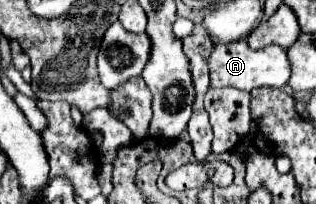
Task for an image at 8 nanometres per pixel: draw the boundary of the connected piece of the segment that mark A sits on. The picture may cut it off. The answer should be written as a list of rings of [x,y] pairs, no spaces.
[[[240,39],[236,43],[214,45],[208,65],[210,65],[210,87],[214,89],[216,87],[236,87],[242,91],[250,91],[256,87],[284,87],[290,77],[286,49],[272,45],[272,47],[252,51],[246,39]]]

